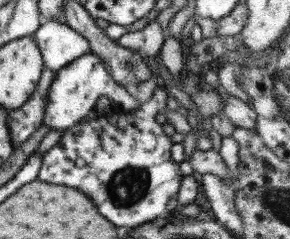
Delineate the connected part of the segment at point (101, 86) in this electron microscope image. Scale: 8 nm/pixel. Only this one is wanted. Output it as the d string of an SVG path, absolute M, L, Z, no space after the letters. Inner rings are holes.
M92 52L76 57L74 61L70 61L70 63L54 72L55 76L48 89L48 103L41 121L49 130L60 130L64 133L69 127L78 124L82 117L89 111L94 110L94 103L100 96L106 96L115 105L128 111L132 111L139 106L136 98L133 97L132 90L116 86L104 71L101 59Z

